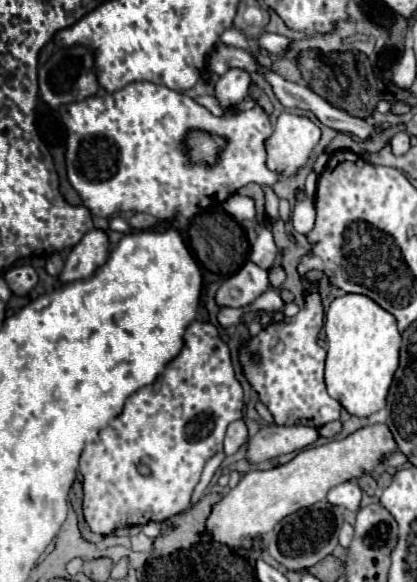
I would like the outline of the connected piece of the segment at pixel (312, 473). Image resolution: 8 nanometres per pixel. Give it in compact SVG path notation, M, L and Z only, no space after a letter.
M372 424L342 440L332 440L328 444L302 450L288 464L276 466L272 470L250 470L212 506L212 512L206 518L206 532L216 542L222 542L230 548L254 550L256 540L268 534L282 518L304 506L324 500L332 486L354 480L362 472L374 472L374 466L380 462L380 458L394 448L396 444L390 430L384 424Z

